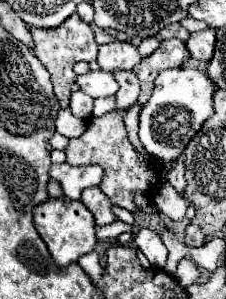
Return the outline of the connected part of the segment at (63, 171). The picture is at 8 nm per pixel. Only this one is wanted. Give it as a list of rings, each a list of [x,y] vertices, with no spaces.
[[[68,163],[52,165],[50,177],[56,179],[70,199],[80,199],[80,193],[88,187],[96,187],[102,179],[102,167],[98,165],[86,165],[86,167],[72,167]]]

